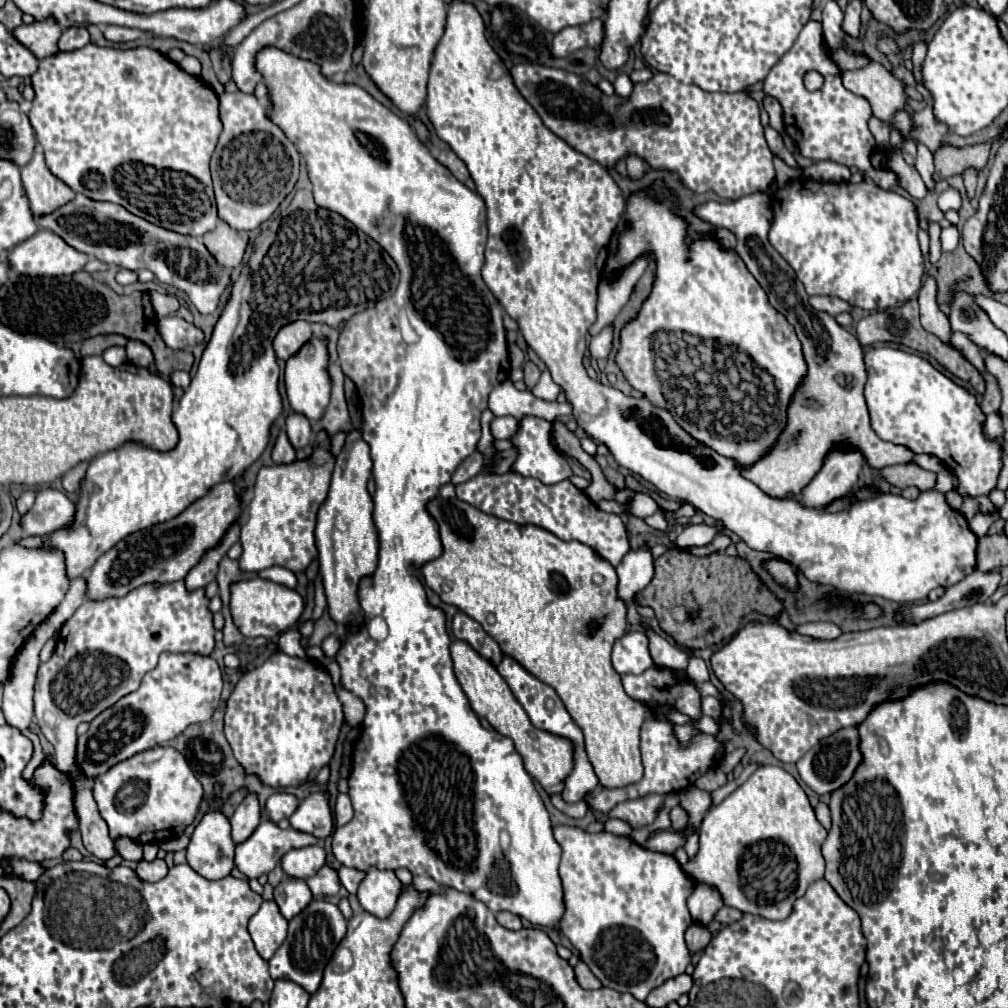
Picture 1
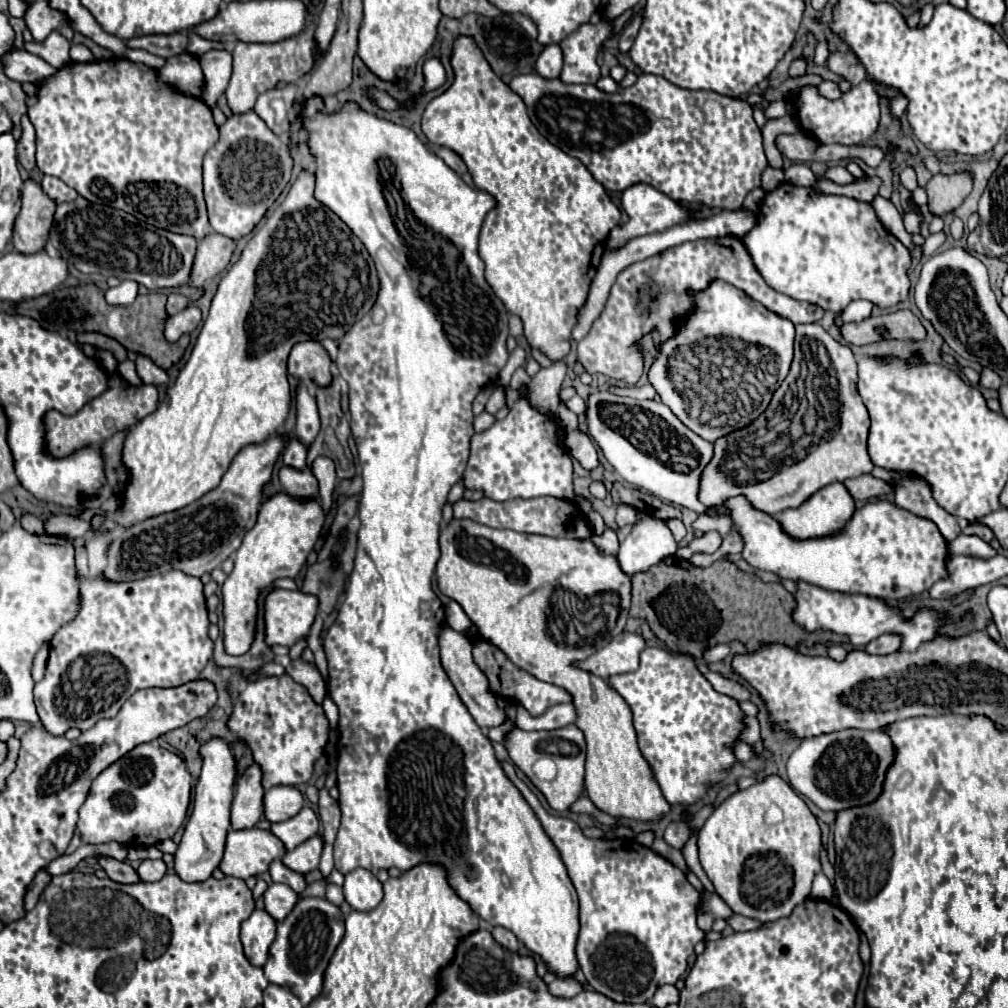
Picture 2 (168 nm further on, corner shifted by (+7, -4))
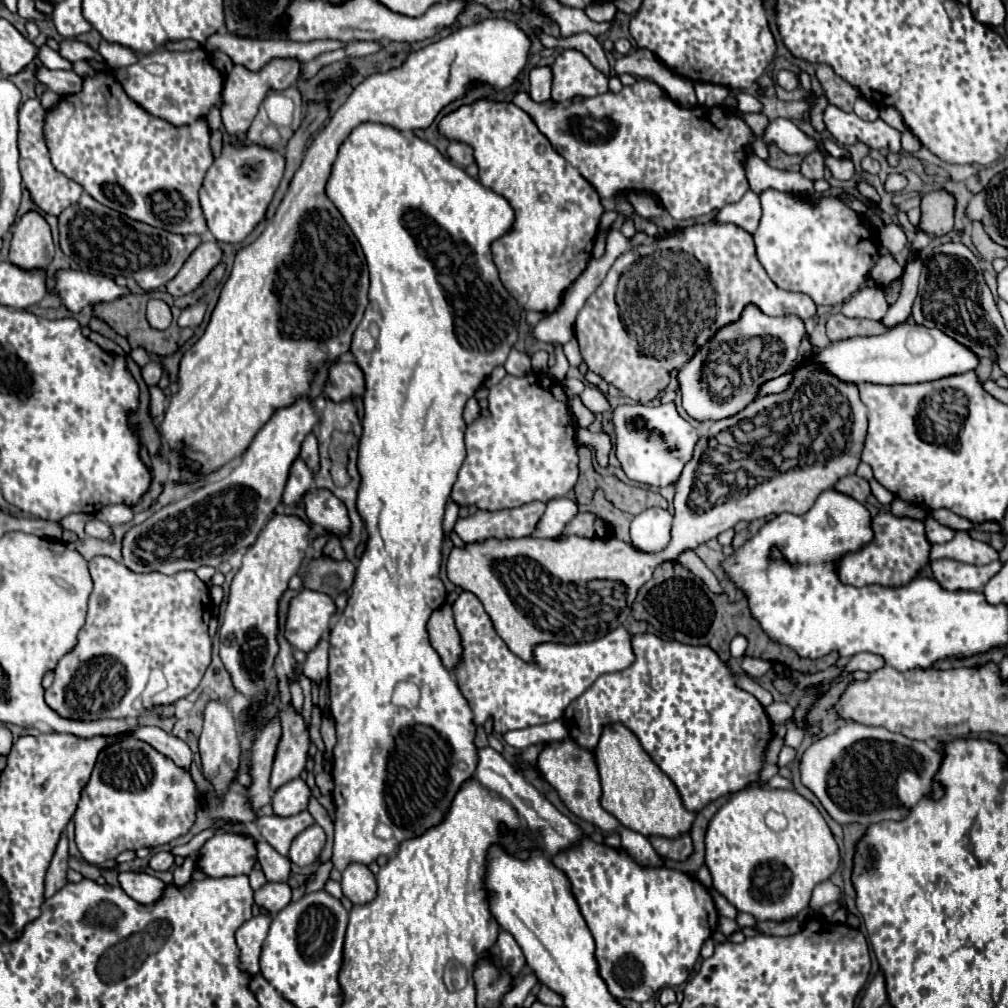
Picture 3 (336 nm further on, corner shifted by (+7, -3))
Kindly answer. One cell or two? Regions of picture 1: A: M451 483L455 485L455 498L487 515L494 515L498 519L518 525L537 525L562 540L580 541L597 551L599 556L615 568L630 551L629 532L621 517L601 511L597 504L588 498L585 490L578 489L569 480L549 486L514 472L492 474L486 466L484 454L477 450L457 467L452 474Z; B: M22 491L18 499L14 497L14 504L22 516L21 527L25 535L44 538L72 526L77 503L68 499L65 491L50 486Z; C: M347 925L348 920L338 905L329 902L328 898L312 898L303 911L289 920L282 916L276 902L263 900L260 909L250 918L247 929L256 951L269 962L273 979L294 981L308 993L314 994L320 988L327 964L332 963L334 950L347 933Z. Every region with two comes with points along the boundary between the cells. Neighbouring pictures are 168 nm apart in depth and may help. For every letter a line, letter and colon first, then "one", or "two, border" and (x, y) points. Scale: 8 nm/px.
A: two, border (485, 464), (474, 476), (455, 485)
B: two, border (36, 489), (33, 504), (23, 516)
C: two, border (289, 920), (285, 938), (268, 959), (269, 961)

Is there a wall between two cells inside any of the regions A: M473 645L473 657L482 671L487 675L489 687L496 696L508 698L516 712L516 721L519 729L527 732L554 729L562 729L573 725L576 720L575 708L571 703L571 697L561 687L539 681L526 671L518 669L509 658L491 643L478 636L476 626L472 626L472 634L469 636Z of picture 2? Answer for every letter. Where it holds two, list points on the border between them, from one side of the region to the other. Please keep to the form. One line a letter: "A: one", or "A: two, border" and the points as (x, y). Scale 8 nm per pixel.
A: two, border (511, 701), (519, 701), (532, 714), (539, 714), (551, 704), (557, 702), (570, 702)

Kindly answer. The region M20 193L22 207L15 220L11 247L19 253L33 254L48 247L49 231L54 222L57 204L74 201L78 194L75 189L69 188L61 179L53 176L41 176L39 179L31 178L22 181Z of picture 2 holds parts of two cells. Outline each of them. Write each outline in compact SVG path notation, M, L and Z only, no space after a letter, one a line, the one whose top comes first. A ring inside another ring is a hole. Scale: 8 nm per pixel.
M41 176L39 182L49 197L52 197L58 204L74 201L78 197L77 191L69 188L58 177Z
M39 179L22 181L22 207L15 220L12 249L33 254L47 248L57 204L41 187Z

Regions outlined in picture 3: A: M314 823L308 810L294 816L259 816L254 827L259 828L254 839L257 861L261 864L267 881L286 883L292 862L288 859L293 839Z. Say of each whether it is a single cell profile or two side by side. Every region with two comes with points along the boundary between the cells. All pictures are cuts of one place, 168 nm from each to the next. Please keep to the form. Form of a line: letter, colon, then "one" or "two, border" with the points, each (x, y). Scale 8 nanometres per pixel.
A: two, border (257, 836), (261, 836), (282, 855), (287, 857)

